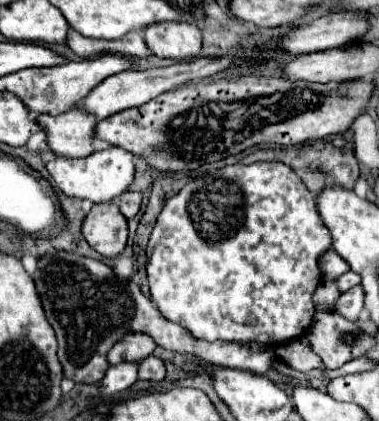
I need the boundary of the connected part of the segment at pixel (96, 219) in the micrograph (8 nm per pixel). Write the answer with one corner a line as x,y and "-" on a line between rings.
98,203
82,221
82,235
88,245
102,257
116,257
126,247
128,223
122,217
118,203

